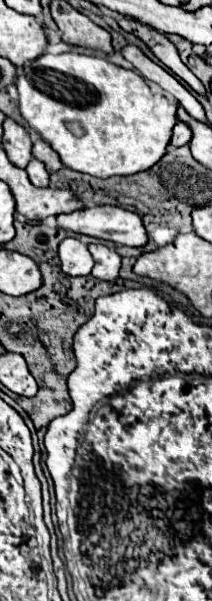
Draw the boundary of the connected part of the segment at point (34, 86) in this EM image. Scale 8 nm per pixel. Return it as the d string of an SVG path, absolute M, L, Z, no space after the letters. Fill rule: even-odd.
M45 53L21 69L17 91L19 109L29 127L51 143L65 167L93 177L107 179L151 169L167 153L169 141L173 147L181 147L193 137L187 123L177 123L175 101L169 103L165 95L153 93L135 71L117 67L103 57ZM75 121L83 125L83 137L75 137L71 129L65 129Z

